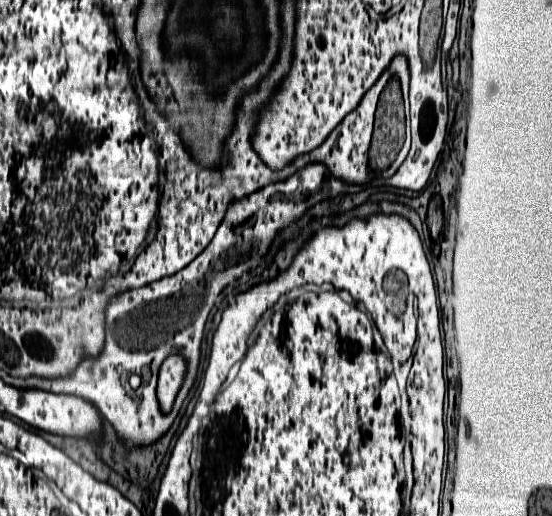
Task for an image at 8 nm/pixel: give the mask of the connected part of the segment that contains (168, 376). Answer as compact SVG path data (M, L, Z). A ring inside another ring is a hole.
M169 354L163 360L157 380L157 400L163 414L171 412L173 402L183 386L185 374L187 374L187 360L181 354Z

